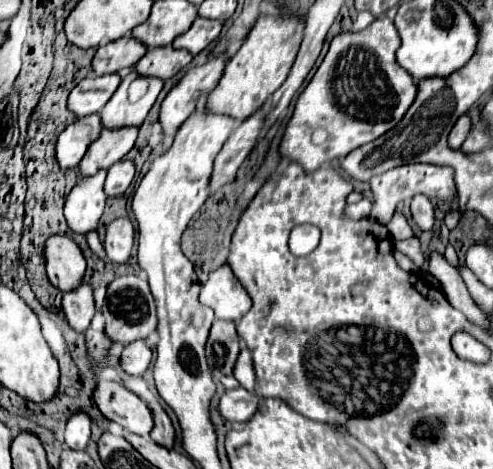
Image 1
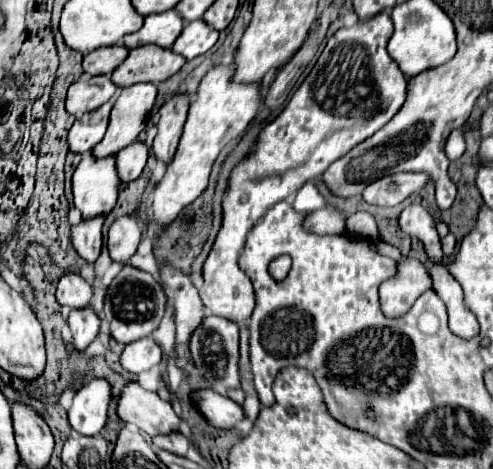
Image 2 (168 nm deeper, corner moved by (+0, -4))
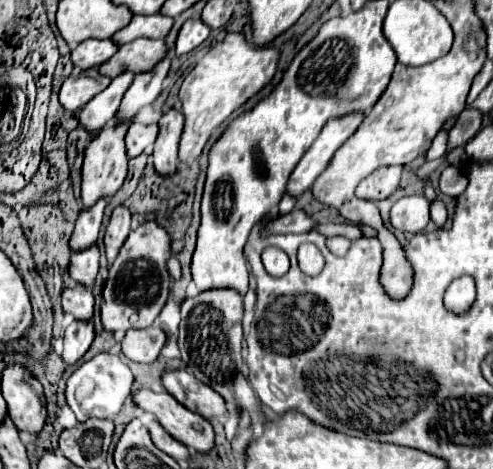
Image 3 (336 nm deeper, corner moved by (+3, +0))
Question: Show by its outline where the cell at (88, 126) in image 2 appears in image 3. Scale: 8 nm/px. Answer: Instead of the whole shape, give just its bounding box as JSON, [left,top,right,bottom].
[79,75,133,133]

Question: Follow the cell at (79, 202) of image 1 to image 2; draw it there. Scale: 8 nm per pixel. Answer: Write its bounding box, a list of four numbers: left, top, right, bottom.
[72,217,104,263]

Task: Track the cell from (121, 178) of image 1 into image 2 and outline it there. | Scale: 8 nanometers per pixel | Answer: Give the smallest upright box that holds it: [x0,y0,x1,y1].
[116,141,150,183]

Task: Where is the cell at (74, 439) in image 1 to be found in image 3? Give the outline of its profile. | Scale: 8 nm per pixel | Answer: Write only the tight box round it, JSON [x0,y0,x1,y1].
[67,353,133,423]

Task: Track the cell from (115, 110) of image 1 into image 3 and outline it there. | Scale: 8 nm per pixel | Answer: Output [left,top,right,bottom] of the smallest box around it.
[81,119,133,207]

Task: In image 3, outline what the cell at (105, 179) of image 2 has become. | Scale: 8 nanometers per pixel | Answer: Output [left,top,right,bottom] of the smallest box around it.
[69,197,107,251]

